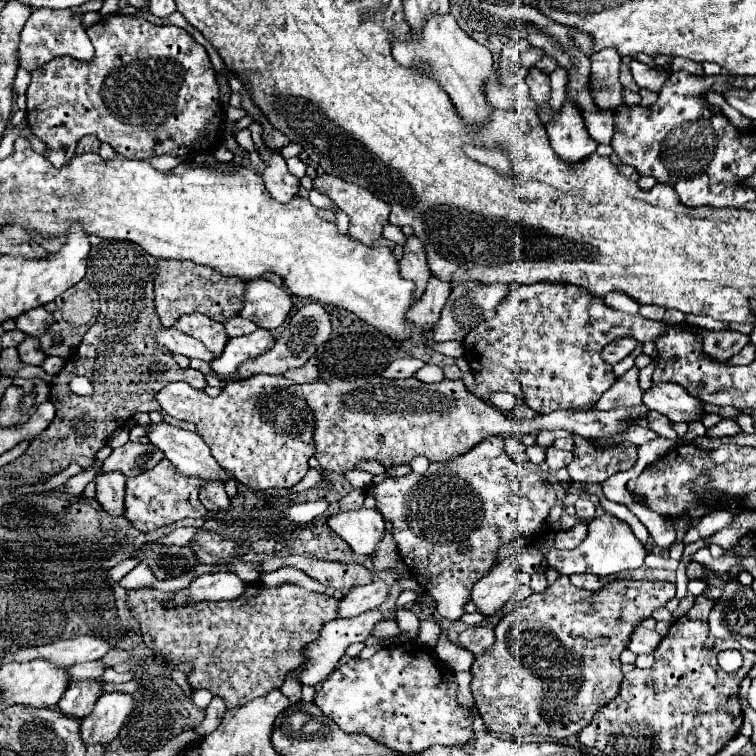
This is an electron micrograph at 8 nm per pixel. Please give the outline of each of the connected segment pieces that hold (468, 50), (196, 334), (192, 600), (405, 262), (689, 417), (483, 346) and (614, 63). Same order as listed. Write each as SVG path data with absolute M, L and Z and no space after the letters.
M429 14L419 34L411 30L407 38L393 40L393 56L401 66L431 76L449 94L463 120L483 122L487 118L487 100L483 98L483 92L479 92L479 80L487 80L487 76L497 76L493 70L491 50L473 40L457 24L453 14Z
M189 314L189 316L181 316L175 324L175 328L179 328L181 332L185 332L187 336L197 338L199 342L203 342L203 346L213 352L215 358L221 356L225 344L227 344L227 332L225 326L211 320L209 316L203 314Z
M215 572L195 578L187 588L177 590L169 600L163 602L165 608L191 606L197 602L219 602L219 600L237 600L251 584L241 580L233 572Z
M413 234L407 236L405 246L403 246L403 258L399 260L399 274L403 278L409 278L415 282L415 292L419 292L419 296L423 294L427 280L431 276L431 270L427 266L427 252L423 248L423 242L419 238L415 238Z
M675 382L653 384L649 390L645 390L643 404L649 410L661 412L671 422L693 422L701 420L703 416L701 402Z
M515 284L497 314L491 320L483 320L473 328L463 346L467 346L467 362L475 376L475 394L487 400L491 392L511 392L513 396L525 396L527 404L539 412L549 414L555 410L591 410L593 404L603 396L615 382L611 364L601 358L601 350L615 338L633 336L657 340L671 326L657 320L647 320L639 314L623 314L607 308L603 300L583 292L583 288L567 288L567 284Z
M607 48L591 54L591 94L600 109L615 110L623 102L623 86L619 84L621 56L617 48Z

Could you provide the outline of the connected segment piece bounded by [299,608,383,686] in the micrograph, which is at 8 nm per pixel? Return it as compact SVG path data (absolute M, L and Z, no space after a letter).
M371 608L359 616L353 616L353 618L335 618L335 620L329 620L323 628L321 628L321 634L317 640L313 640L309 646L307 646L307 660L305 660L305 670L299 674L299 680L301 684L309 684L309 686L315 686L319 684L321 680L325 680L329 676L329 672L337 666L339 658L345 654L347 646L351 646L353 642L365 642L369 636L373 636L373 628L377 622L383 620L383 612L379 608Z

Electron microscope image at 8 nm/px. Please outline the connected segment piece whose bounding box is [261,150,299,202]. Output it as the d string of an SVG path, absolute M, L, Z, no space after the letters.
M275 150L271 154L261 178L263 178L269 194L275 196L275 200L279 200L279 202L287 202L287 200L291 200L291 196L295 196L299 192L297 190L299 178L287 170L287 164L285 164L283 156L279 156L279 150Z

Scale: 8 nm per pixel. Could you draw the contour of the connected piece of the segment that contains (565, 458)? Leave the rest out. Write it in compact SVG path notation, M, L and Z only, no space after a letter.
M549 448L547 450L547 464L549 464L549 468L569 466L573 458L575 458L573 452L567 452L567 450L557 450L557 448Z

